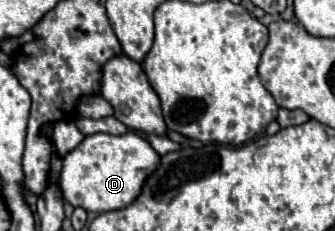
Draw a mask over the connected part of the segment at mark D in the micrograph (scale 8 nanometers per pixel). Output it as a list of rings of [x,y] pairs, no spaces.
[[[95,133],[85,137],[73,151],[63,157],[59,187],[63,199],[73,207],[81,207],[89,213],[115,211],[135,201],[135,195],[139,195],[139,187],[143,187],[145,177],[155,171],[155,163],[159,163],[159,155],[149,145],[149,141],[137,133]]]

